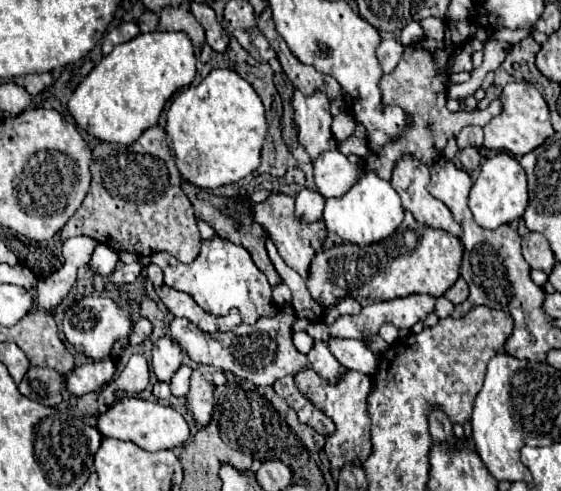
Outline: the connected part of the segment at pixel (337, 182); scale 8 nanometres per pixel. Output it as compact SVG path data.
M323 151L313 167L317 189L325 199L345 195L345 191L349 191L349 187L353 187L353 183L359 179L357 167L353 167L339 151Z

